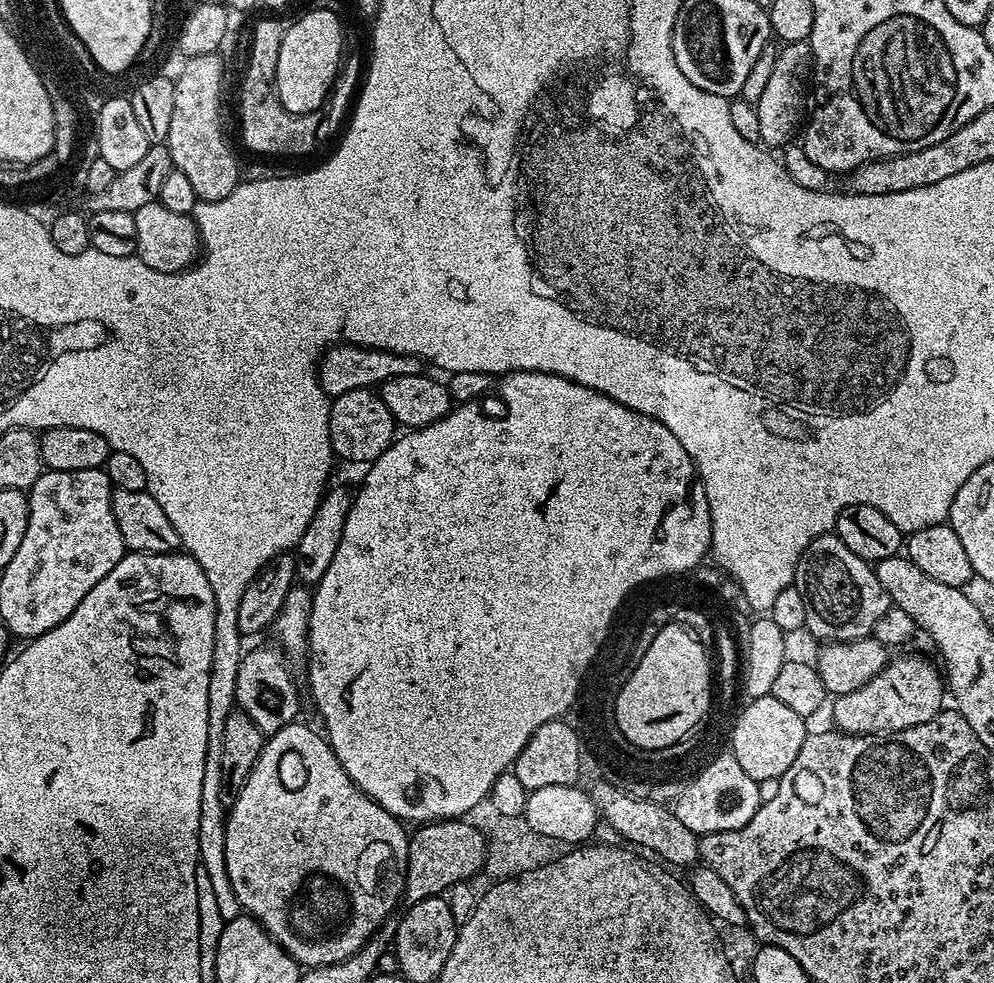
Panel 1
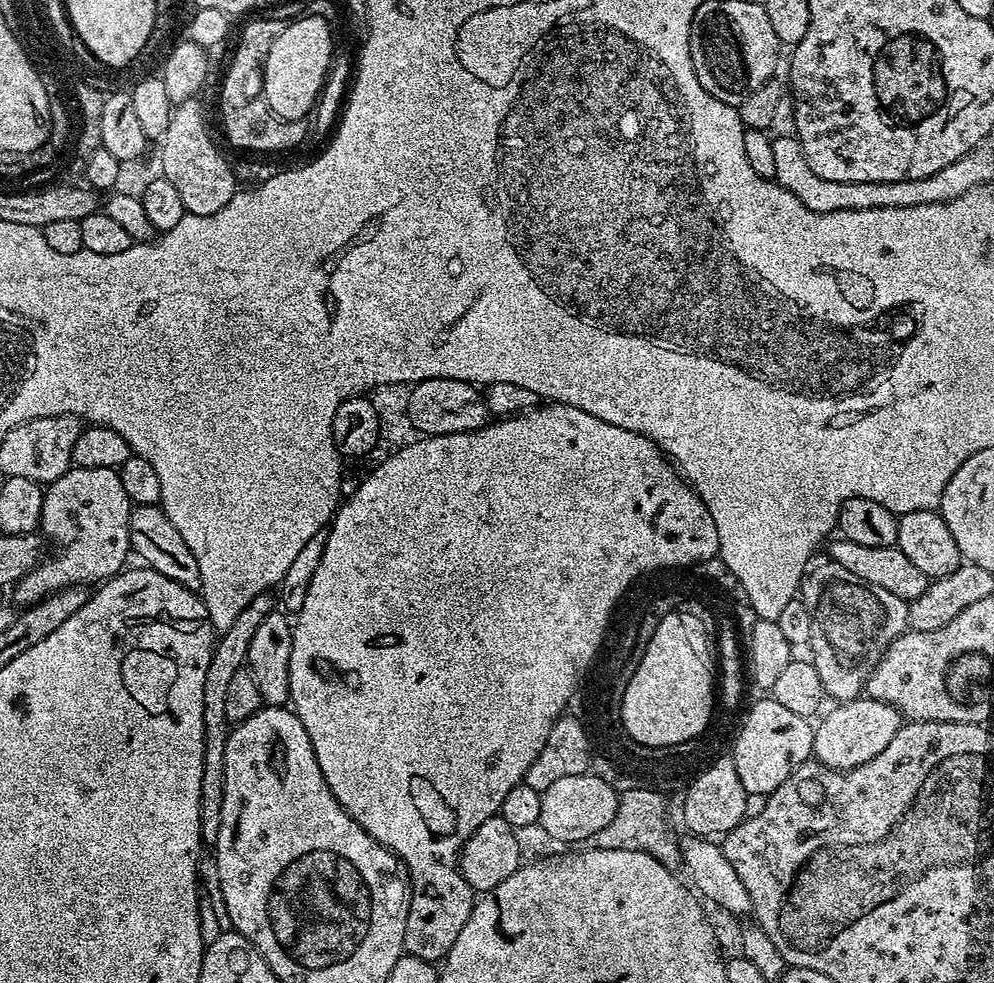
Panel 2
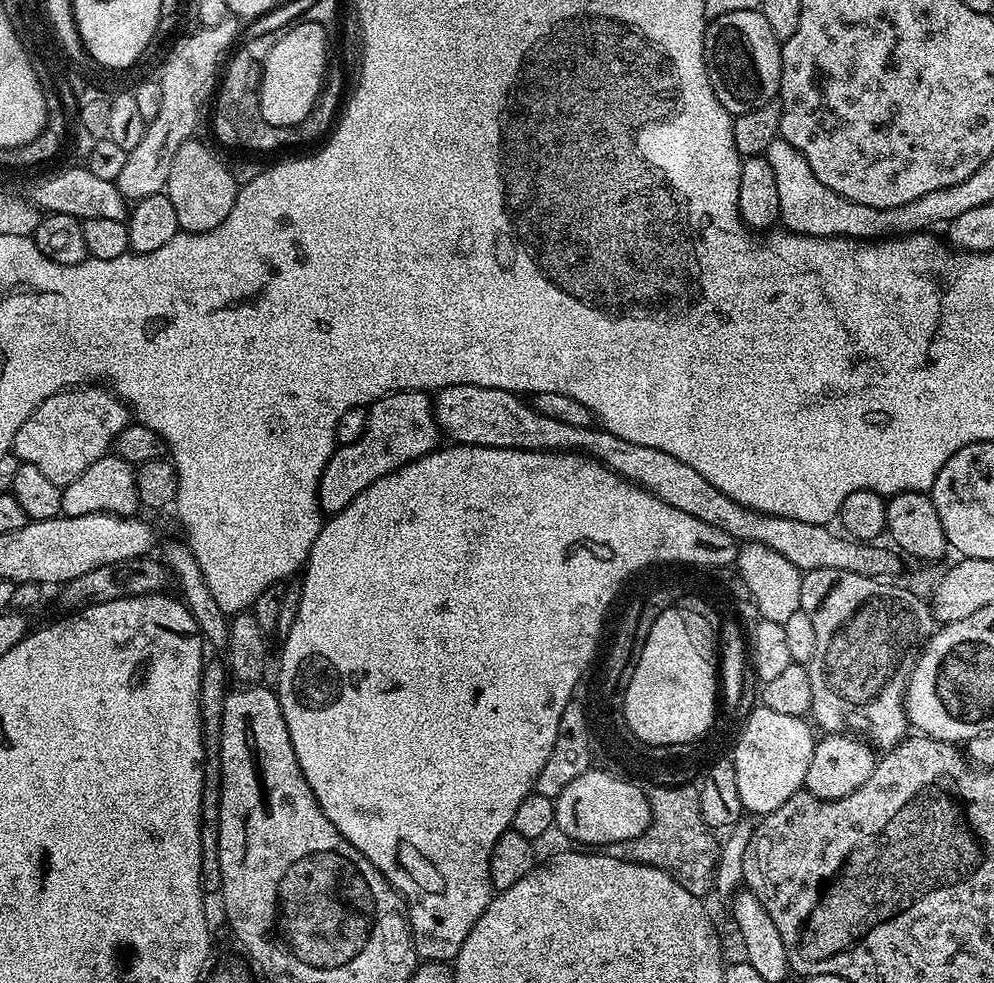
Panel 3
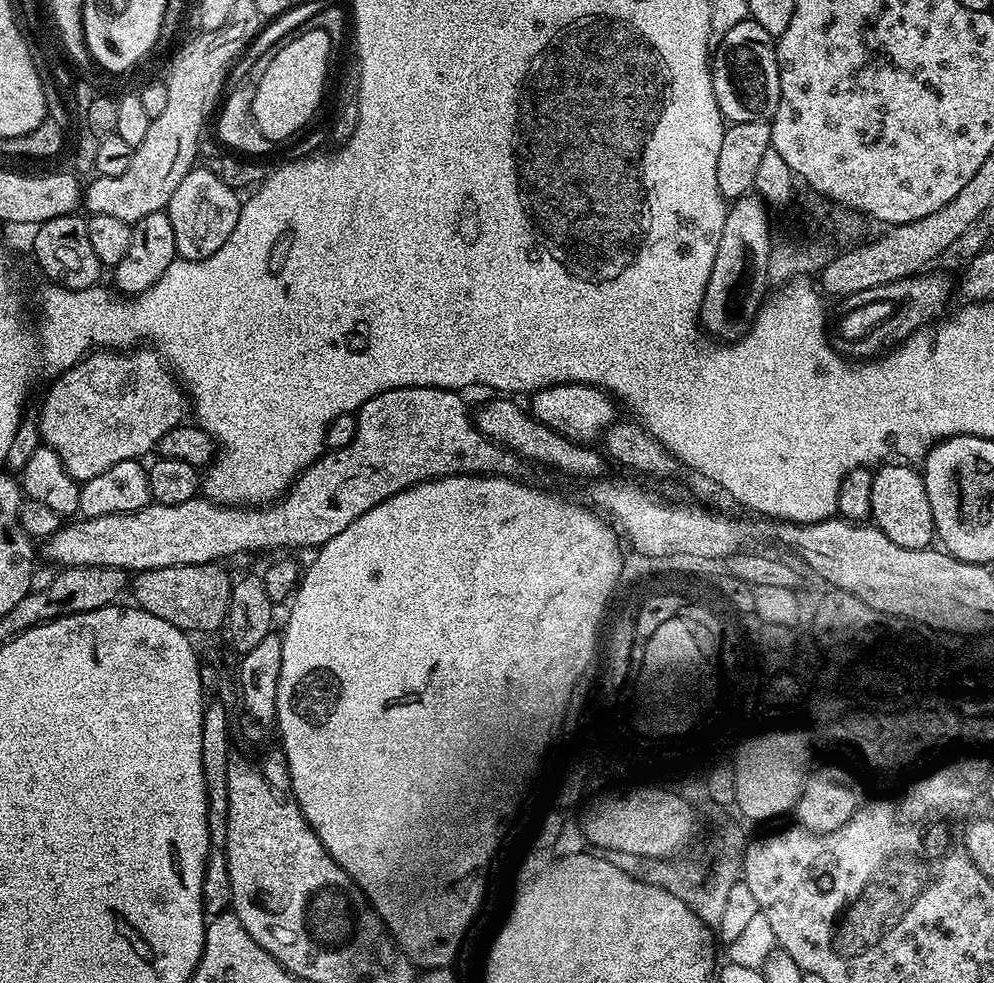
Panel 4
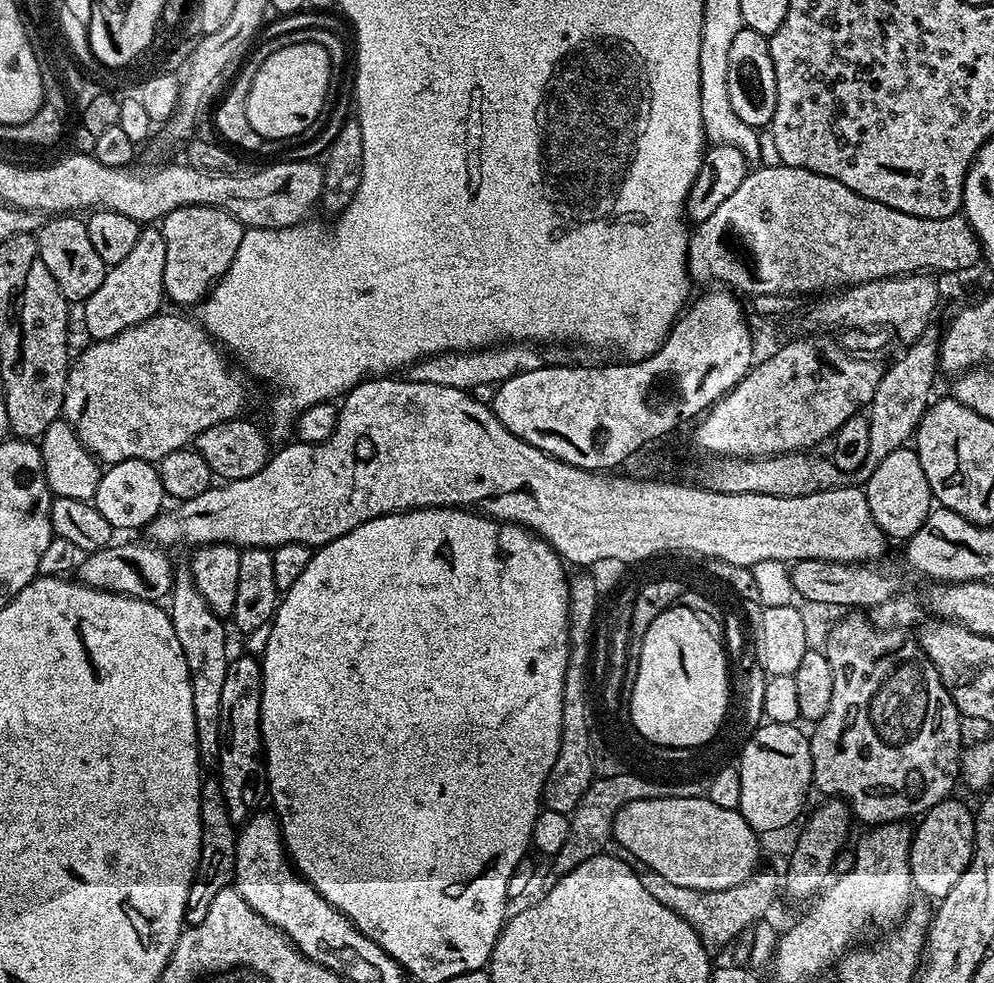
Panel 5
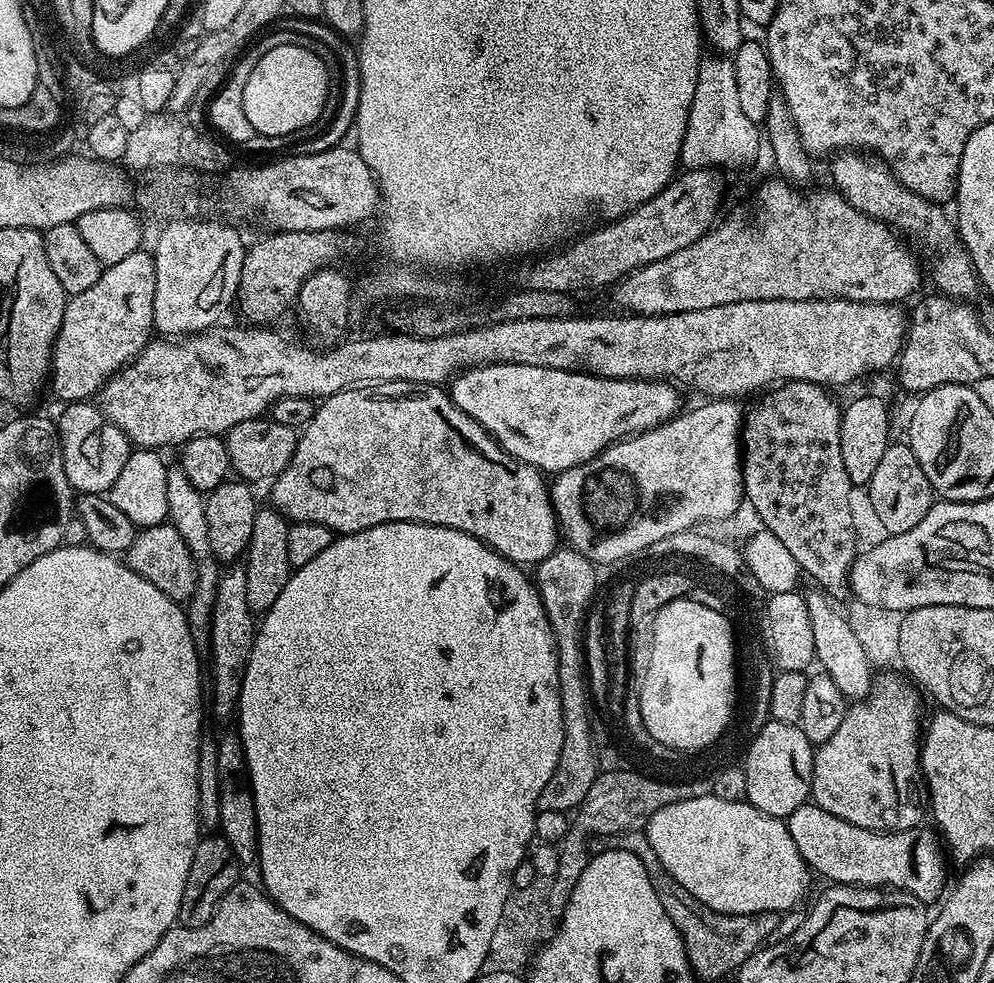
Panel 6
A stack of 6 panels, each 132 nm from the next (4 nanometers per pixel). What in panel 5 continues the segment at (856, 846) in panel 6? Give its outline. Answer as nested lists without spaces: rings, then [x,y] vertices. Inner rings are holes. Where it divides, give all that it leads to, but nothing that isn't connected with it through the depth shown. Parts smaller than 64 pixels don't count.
[[[949,798],[938,802],[929,812],[925,812],[920,825],[915,825],[912,834],[912,882],[917,893],[920,892],[932,902],[943,900],[949,888],[952,887],[953,877],[940,873],[940,860],[944,868],[951,874],[959,873],[962,865],[972,857],[974,842],[974,812],[967,808],[957,798]]]

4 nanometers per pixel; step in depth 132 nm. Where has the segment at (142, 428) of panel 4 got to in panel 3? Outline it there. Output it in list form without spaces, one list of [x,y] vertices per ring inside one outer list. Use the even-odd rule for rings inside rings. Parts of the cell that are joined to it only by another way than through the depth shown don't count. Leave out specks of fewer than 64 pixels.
[[[77,386],[46,398],[14,434],[12,452],[22,464],[35,466],[54,486],[64,489],[86,466],[113,451],[118,434],[130,423],[130,409],[104,386]]]

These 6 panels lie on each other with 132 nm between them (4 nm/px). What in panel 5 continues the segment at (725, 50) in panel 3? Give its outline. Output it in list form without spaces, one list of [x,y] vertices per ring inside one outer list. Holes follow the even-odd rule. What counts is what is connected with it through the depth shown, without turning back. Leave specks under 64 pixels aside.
[[[746,27],[734,34],[726,69],[726,87],[730,92],[730,106],[734,106],[734,114],[738,114],[742,122],[757,130],[771,125],[778,102],[778,82],[774,78],[774,62],[770,58],[767,36]]]

